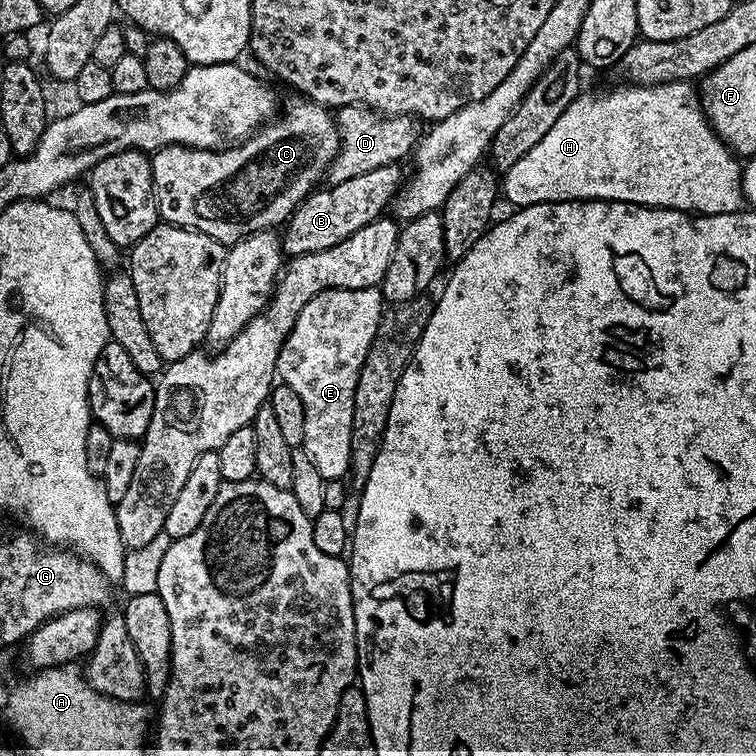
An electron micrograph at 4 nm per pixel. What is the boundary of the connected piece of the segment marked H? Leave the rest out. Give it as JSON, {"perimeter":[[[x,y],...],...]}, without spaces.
{"perimeter":[[[675,80],[665,84],[628,84],[624,88],[616,88],[605,96],[587,96],[581,94],[576,97],[570,106],[566,106],[566,114],[550,126],[550,130],[542,137],[538,146],[532,147],[527,154],[522,154],[514,166],[510,166],[502,176],[502,196],[516,208],[525,208],[535,204],[557,204],[563,200],[617,200],[618,202],[630,202],[631,204],[644,204],[648,208],[669,208],[689,214],[701,216],[713,216],[714,214],[730,214],[739,212],[745,207],[746,201],[740,174],[741,161],[735,152],[717,136],[708,117],[702,107],[702,96],[695,83],[686,80]]]}

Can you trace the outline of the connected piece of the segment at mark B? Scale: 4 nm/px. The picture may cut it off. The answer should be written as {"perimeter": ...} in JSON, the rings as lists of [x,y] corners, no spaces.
{"perimeter":[[[400,164],[378,166],[378,170],[358,174],[355,178],[346,178],[346,182],[317,187],[293,210],[283,229],[282,251],[285,257],[330,250],[330,246],[338,246],[338,242],[350,238],[354,230],[362,230],[362,226],[370,226],[370,222],[381,219],[387,213],[384,212],[387,208],[389,211],[390,205],[396,199],[396,193],[402,187],[400,170]]]}

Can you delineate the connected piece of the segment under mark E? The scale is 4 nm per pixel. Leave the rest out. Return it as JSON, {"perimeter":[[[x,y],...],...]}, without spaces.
{"perimeter":[[[379,287],[358,290],[327,288],[302,306],[302,314],[298,314],[298,322],[294,322],[294,330],[290,330],[278,354],[276,371],[279,379],[290,386],[290,390],[302,398],[302,406],[306,406],[306,438],[302,446],[324,480],[339,480],[349,475],[352,466],[350,430],[354,422],[354,390],[385,307],[386,301]]]}

